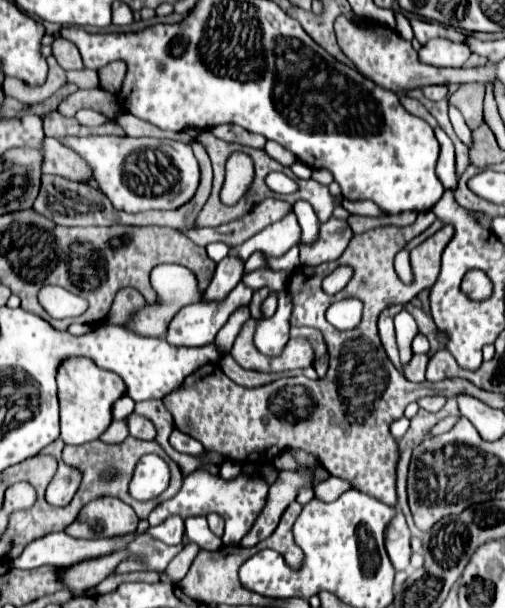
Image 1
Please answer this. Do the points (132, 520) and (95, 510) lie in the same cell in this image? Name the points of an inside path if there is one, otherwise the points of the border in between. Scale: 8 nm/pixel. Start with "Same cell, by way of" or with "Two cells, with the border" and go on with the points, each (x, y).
Same cell, by way of (111, 517)

